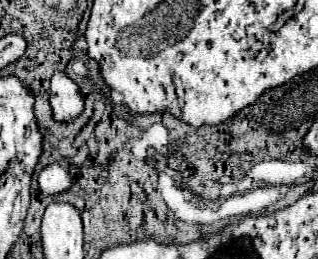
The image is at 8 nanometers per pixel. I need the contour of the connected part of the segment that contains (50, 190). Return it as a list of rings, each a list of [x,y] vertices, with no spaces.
[[[59,163],[47,165],[47,167],[39,173],[39,191],[41,191],[43,195],[63,193],[63,191],[71,189],[71,185],[73,185],[71,175],[69,175]]]

